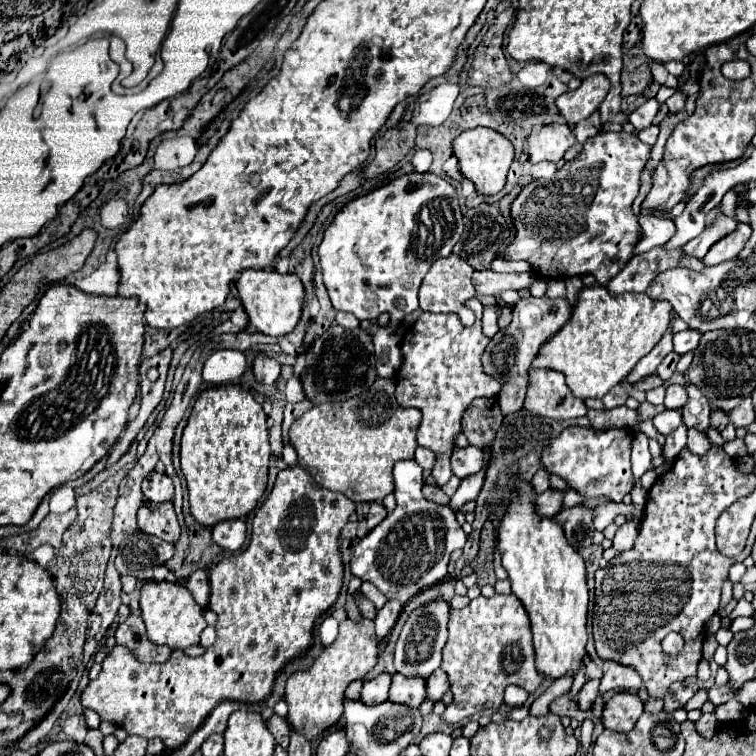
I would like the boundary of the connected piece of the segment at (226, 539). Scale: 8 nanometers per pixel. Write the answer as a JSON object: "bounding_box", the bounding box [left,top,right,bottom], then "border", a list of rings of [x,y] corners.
{"bounding_box":[212,520,246,552],"border":[[[224,520],[212,528],[212,538],[220,548],[236,552],[246,540],[246,524],[242,520]]]}

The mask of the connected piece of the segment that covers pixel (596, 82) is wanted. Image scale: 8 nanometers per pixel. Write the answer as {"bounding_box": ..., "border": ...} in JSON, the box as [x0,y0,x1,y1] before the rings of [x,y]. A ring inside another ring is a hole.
{"bounding_box":[556,74,610,124],"border":[[[594,74],[582,80],[578,90],[568,90],[556,98],[556,108],[566,122],[578,124],[598,110],[610,90],[610,82],[602,74]]]}

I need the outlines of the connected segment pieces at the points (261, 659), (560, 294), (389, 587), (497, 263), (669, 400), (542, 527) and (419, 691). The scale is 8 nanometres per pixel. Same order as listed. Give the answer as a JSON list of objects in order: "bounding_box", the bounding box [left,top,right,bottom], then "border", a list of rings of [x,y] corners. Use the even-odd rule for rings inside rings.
[{"bounding_box":[80,466,354,750],"border":[[[292,466],[292,468],[284,468],[278,478],[276,478],[276,484],[270,492],[270,496],[262,502],[262,506],[256,510],[256,516],[254,516],[254,522],[252,522],[252,540],[250,540],[250,546],[240,554],[240,556],[230,556],[230,558],[224,558],[216,564],[214,570],[210,570],[210,602],[208,602],[208,608],[218,616],[218,622],[216,622],[216,642],[212,644],[212,648],[208,648],[202,656],[198,658],[190,658],[186,656],[182,650],[174,650],[170,660],[164,662],[164,664],[144,664],[144,662],[138,662],[134,660],[132,652],[124,646],[114,646],[114,650],[106,656],[106,660],[102,662],[102,672],[98,674],[96,680],[90,680],[88,686],[84,688],[80,700],[82,700],[82,706],[84,708],[90,708],[94,712],[98,712],[100,720],[106,720],[106,722],[112,722],[120,728],[124,728],[128,734],[136,734],[136,736],[142,736],[142,738],[160,738],[164,742],[164,746],[168,750],[176,750],[180,748],[190,734],[194,734],[202,724],[204,720],[208,718],[208,714],[224,700],[236,700],[236,702],[262,702],[270,696],[272,688],[274,688],[274,680],[276,676],[280,674],[280,670],[294,658],[300,658],[308,652],[308,648],[312,646],[312,630],[314,630],[314,622],[318,620],[318,616],[322,616],[326,610],[330,610],[334,606],[334,602],[338,600],[338,594],[340,594],[340,588],[342,588],[342,574],[344,574],[344,564],[342,564],[342,558],[340,558],[340,550],[338,550],[338,540],[340,540],[340,530],[342,526],[348,522],[350,514],[354,512],[354,502],[348,500],[344,494],[338,494],[338,492],[330,492],[322,486],[318,486],[314,482],[314,478],[310,478],[310,472],[304,470],[302,466]]]},{"bounding_box":[546,280,566,298],"border":[[[550,280],[548,282],[548,292],[546,292],[548,298],[564,298],[566,296],[566,286],[564,286],[564,280]]]},{"bounding_box":[350,460,466,606],"border":[[[414,460],[396,462],[394,482],[396,482],[396,490],[394,490],[396,508],[354,546],[352,558],[350,558],[350,570],[352,570],[352,576],[360,578],[362,582],[372,582],[386,598],[398,600],[406,606],[406,602],[410,602],[412,596],[446,578],[450,554],[456,548],[464,548],[466,534],[462,526],[456,522],[456,514],[448,506],[428,502],[422,496],[422,468]]]},{"bounding_box":[490,258,530,272],"border":[[[496,258],[490,266],[494,272],[526,272],[530,266],[526,262],[512,262],[512,260],[504,260],[504,258]]]},{"bounding_box":[664,386,688,410],"border":[[[668,386],[664,406],[672,408],[672,410],[680,410],[686,404],[686,398],[688,398],[688,394],[686,394],[684,386]]]},{"bounding_box":[498,480,588,680],"border":[[[518,480],[514,484],[514,500],[502,520],[498,548],[502,550],[502,566],[508,570],[512,592],[530,616],[536,670],[544,678],[556,680],[566,674],[576,676],[588,654],[586,566],[582,556],[566,542],[562,526],[536,514],[534,496],[530,482]]]},{"bounding_box":[388,674,426,708],"border":[[[394,674],[388,700],[410,708],[418,708],[426,700],[426,684],[422,678],[406,678],[402,674]]]}]

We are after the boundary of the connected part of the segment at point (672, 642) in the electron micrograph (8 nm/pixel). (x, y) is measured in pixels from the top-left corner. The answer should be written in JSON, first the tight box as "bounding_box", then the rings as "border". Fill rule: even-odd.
{"bounding_box":[664,634,682,654],"border":[[[668,634],[664,638],[664,648],[668,654],[678,654],[682,650],[682,638],[680,634]]]}

